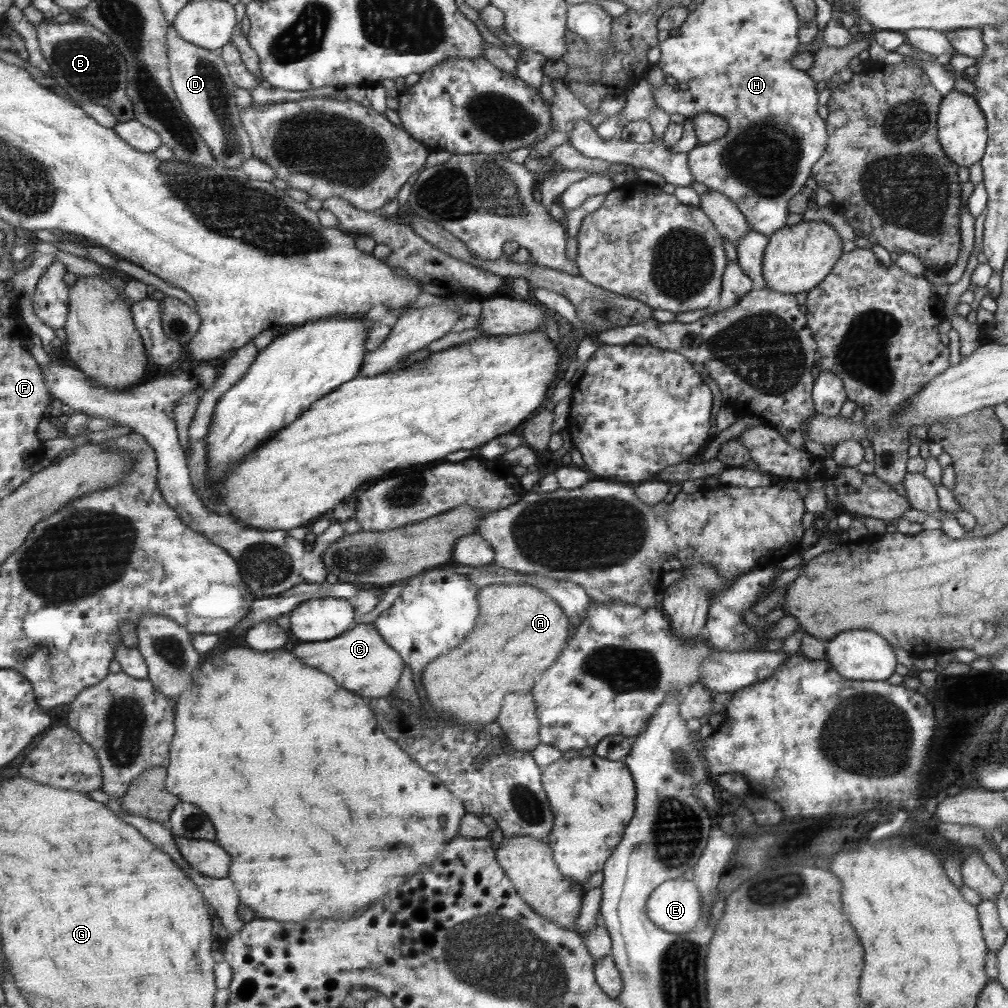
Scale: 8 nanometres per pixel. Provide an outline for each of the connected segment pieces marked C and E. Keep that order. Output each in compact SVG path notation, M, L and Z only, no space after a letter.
M371 622L354 624L353 628L330 641L299 644L293 652L307 666L327 670L339 686L347 686L347 690L355 690L355 694L363 694L363 698L383 698L391 694L404 666L398 651L382 638Z
M667 880L650 894L645 911L661 930L671 934L689 932L699 927L701 892L691 880Z

